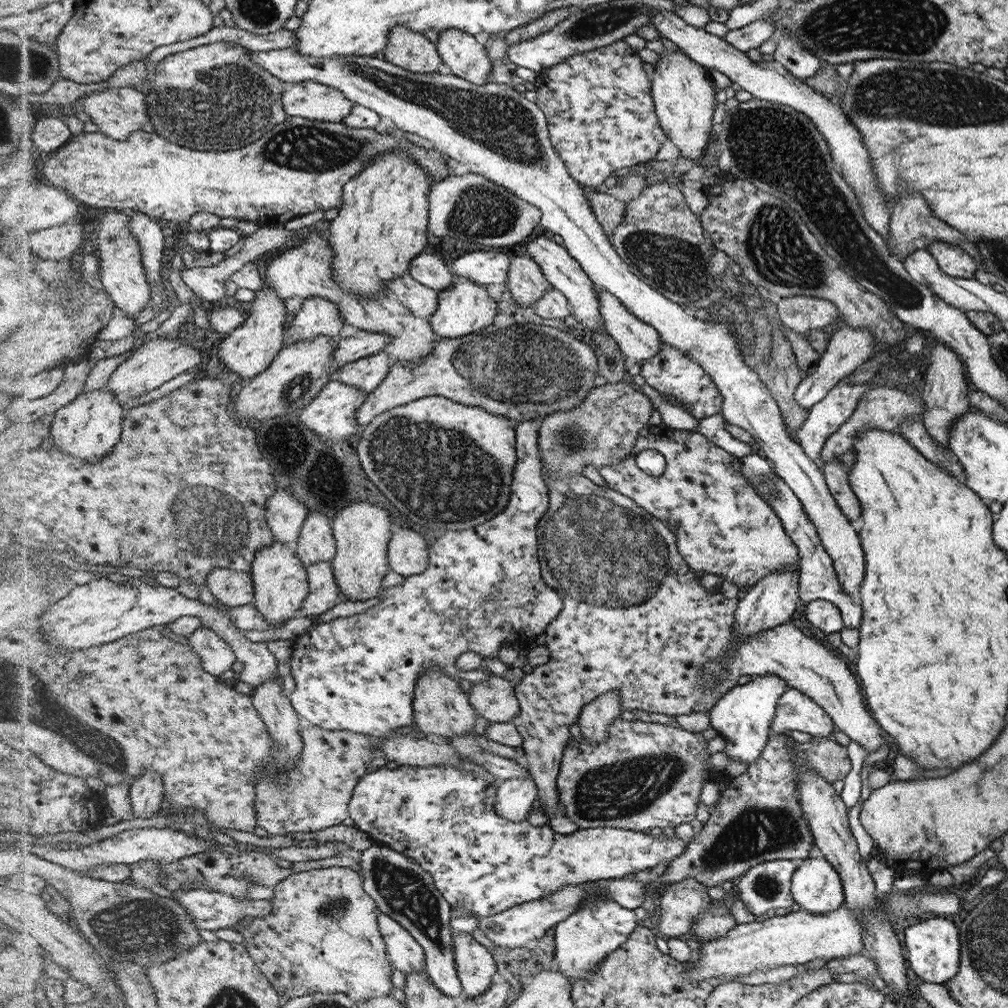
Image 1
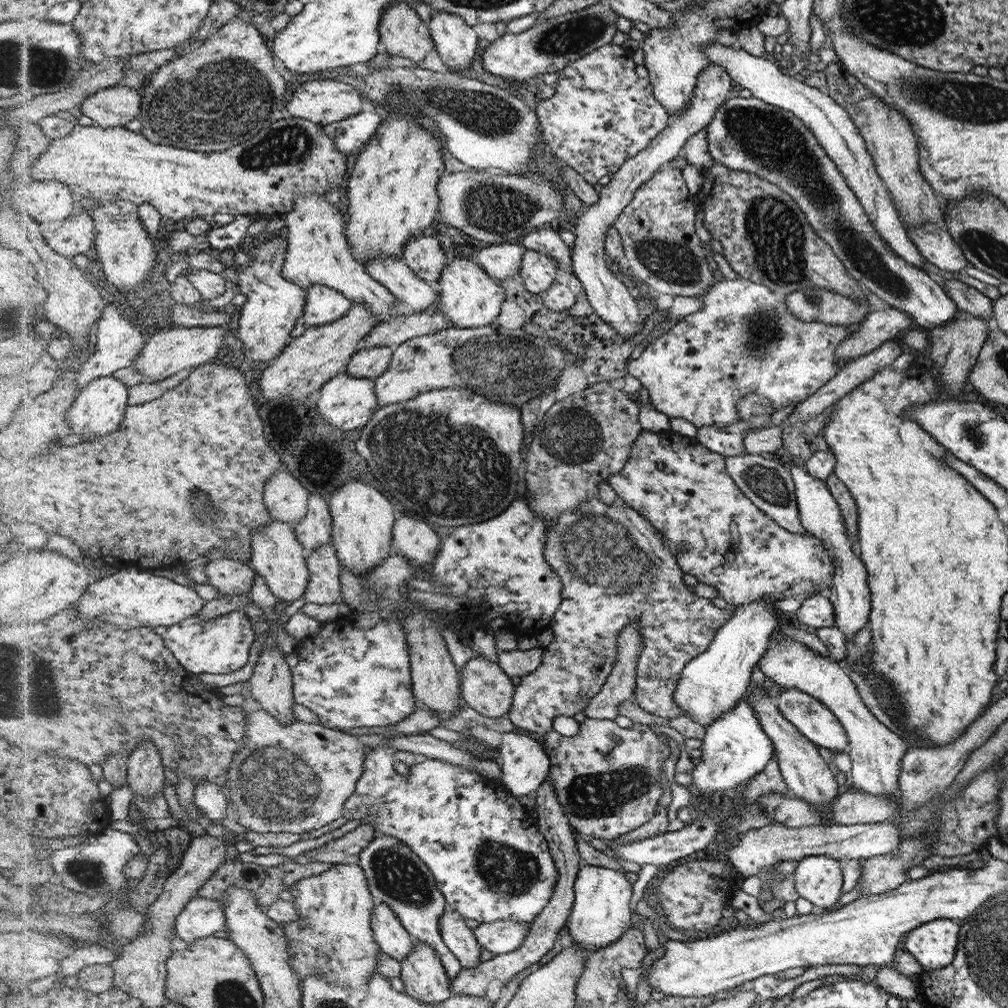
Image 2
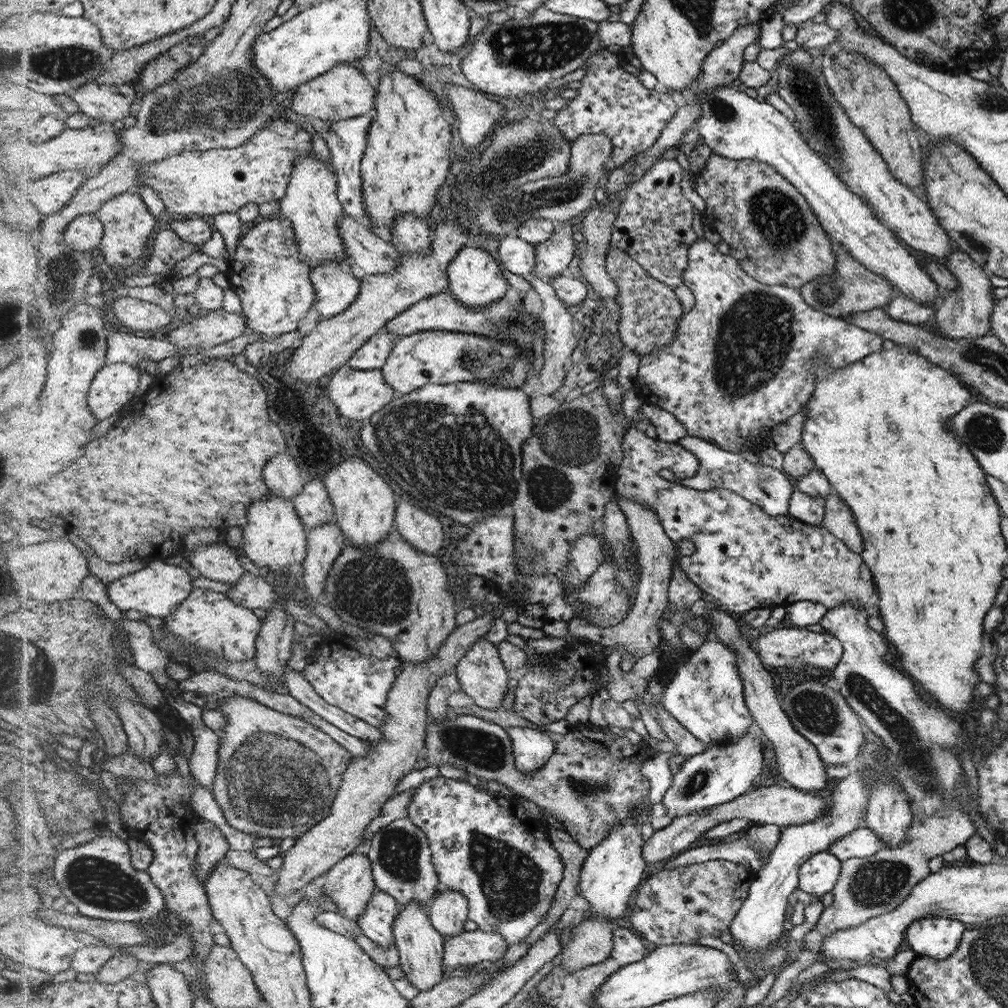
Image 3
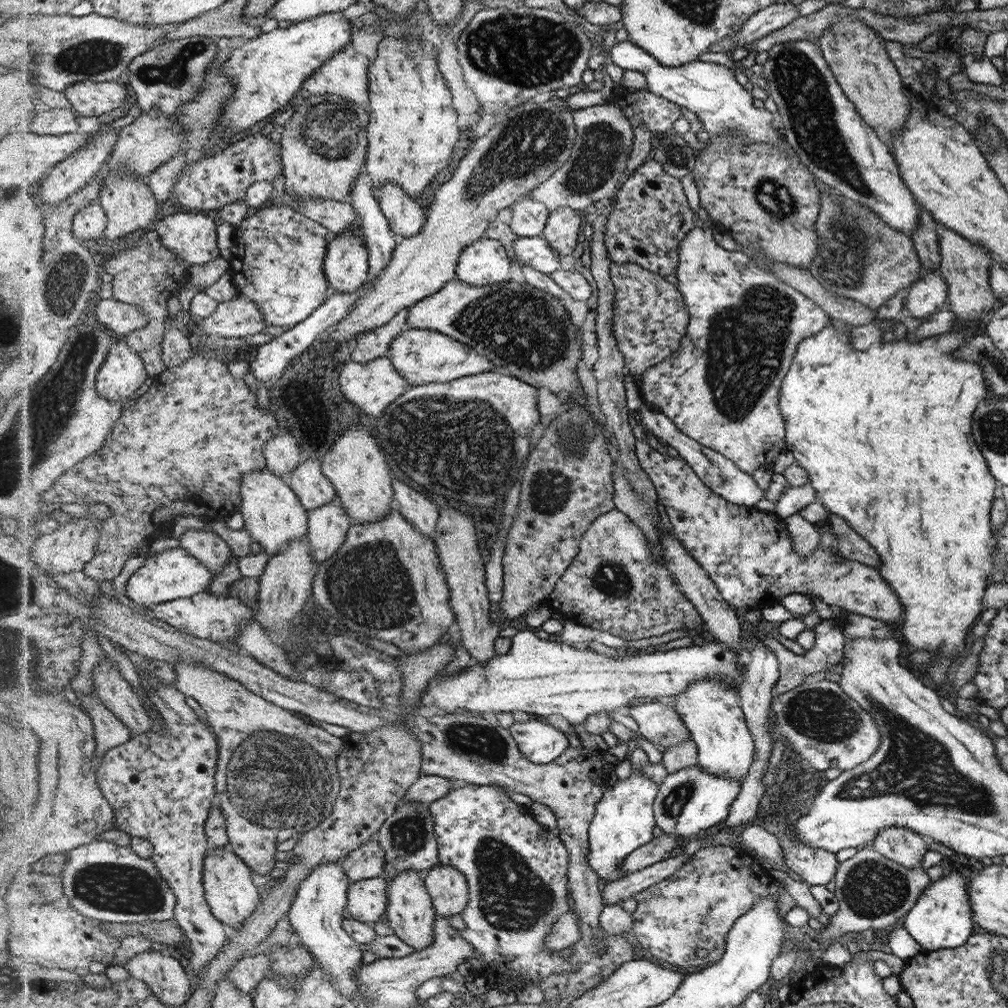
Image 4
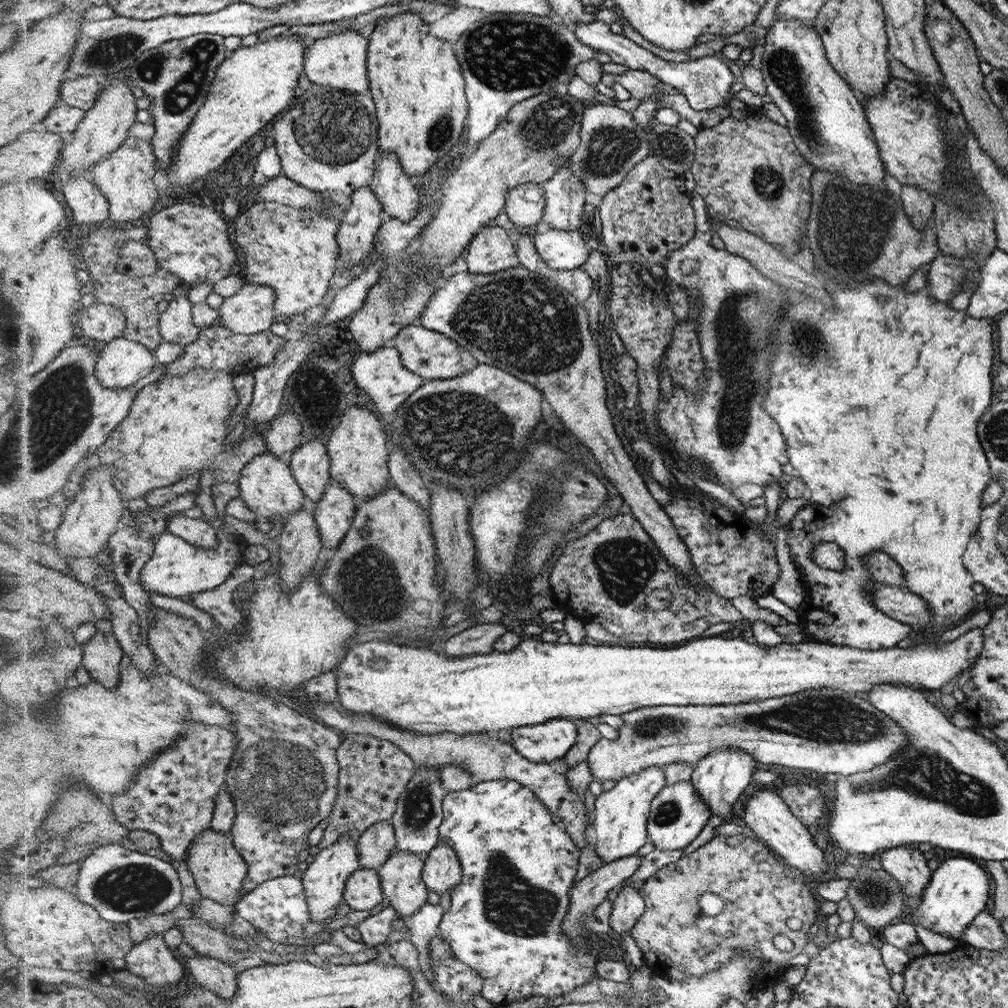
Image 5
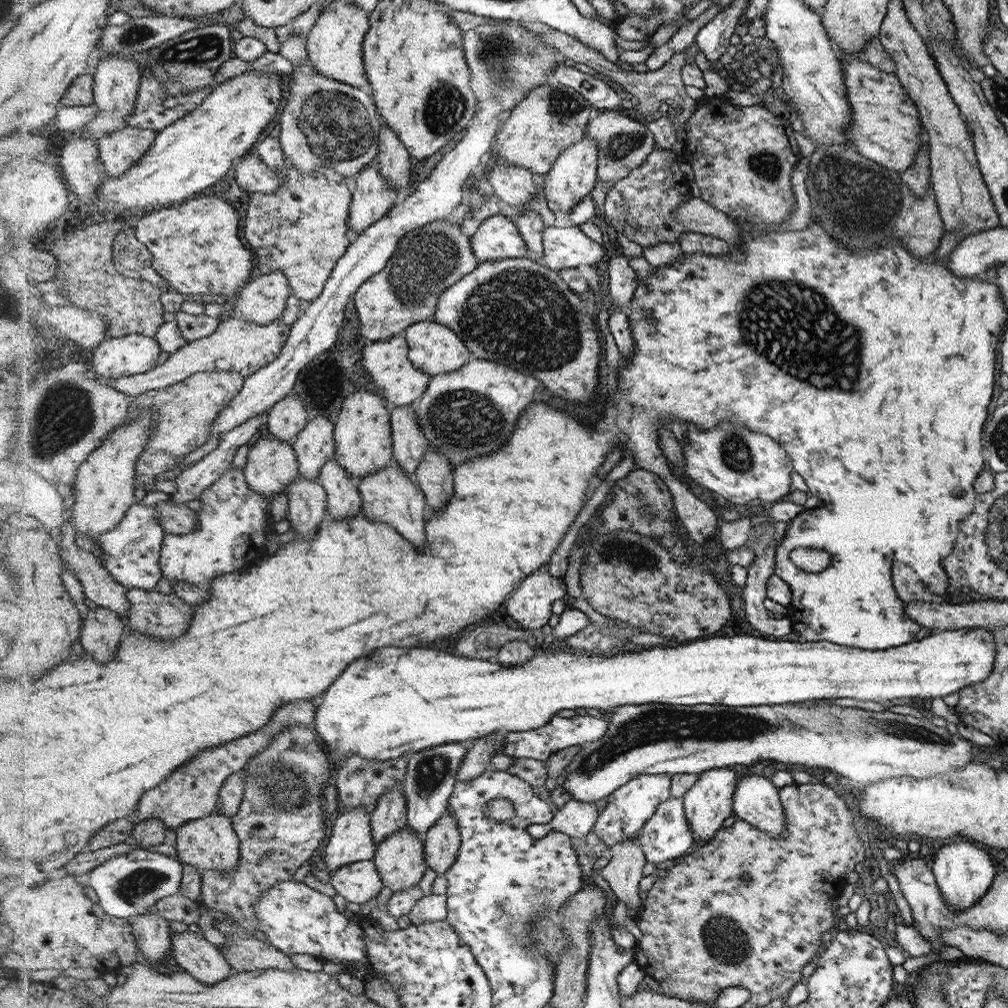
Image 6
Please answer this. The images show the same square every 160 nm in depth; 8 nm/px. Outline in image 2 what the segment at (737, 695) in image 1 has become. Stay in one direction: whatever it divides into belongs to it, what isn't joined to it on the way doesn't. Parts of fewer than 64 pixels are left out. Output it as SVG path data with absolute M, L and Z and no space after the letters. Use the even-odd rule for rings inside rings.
M745 695L732 710L725 712L705 727L701 745L701 762L691 771L693 794L700 794L707 801L712 796L724 796L732 788L743 786L748 780L764 770L775 754L774 744L757 718L750 696Z

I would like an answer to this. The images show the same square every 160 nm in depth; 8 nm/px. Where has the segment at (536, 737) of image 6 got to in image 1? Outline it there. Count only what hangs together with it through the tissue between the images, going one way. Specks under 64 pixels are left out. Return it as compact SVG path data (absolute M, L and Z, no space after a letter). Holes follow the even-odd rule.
M514 777L503 780L498 786L495 809L504 820L528 820L532 802L538 798L539 789L532 777Z

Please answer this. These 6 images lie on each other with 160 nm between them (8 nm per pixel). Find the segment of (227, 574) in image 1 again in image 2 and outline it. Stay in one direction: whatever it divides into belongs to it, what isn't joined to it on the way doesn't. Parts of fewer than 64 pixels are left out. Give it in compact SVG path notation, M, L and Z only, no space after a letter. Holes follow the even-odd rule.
M224 557L207 563L209 583L229 595L245 595L254 588L257 570L240 559Z

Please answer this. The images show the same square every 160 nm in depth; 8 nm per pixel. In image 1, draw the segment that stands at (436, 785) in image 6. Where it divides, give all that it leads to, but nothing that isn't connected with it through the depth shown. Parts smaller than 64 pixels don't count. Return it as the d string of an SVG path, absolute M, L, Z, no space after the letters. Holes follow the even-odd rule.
M374 844L362 852L359 862L362 869L363 885L374 898L380 912L391 916L422 945L425 952L427 976L446 996L462 994L462 986L456 976L452 954L453 936L450 936L450 904L435 885L434 877L418 863L408 860L403 853L396 852L388 845Z

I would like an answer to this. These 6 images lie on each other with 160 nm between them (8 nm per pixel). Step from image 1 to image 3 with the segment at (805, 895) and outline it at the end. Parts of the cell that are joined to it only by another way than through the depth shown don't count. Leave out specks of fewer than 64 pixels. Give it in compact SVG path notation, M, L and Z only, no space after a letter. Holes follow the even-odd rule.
M820 852L798 870L799 890L818 897L833 892L843 871L843 862L830 852Z

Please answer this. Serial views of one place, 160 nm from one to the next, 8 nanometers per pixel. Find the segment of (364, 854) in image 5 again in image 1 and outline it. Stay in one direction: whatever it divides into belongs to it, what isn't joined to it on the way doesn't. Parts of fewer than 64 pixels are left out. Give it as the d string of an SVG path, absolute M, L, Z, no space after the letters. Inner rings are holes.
M332 866L292 874L276 885L270 906L272 912L268 916L256 917L244 931L244 944L280 995L291 999L314 993L341 992L357 1003L367 1003L368 999L390 994L392 964L388 962L386 941L379 929L378 906L358 872Z

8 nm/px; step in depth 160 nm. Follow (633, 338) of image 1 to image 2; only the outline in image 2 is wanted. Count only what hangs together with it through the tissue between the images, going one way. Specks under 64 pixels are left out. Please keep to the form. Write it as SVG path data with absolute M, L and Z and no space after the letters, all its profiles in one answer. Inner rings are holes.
M716 63L709 64L708 68L700 74L694 98L687 104L686 111L683 114L670 115L666 130L646 150L640 151L638 155L628 159L619 168L619 171L611 176L610 182L601 188L599 201L584 207L574 222L574 226L570 226L575 234L575 243L571 254L573 274L582 282L582 290L594 312L626 339L642 330L645 314L640 310L640 304L631 295L627 285L608 268L608 260L605 256L605 238L608 229L613 228L615 220L630 204L636 190L648 182L656 171L669 165L669 162L678 156L680 148L684 148L686 142L694 134L710 124L719 106L728 98L730 90L732 90L732 79L728 71Z

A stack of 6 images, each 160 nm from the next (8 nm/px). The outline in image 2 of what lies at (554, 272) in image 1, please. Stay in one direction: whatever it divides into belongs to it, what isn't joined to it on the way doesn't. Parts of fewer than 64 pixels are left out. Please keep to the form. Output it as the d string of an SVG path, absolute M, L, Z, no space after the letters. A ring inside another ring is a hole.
M554 225L534 229L522 240L527 249L547 253L558 261L558 270L562 266L566 272L573 273L571 253L568 246L560 239L559 230Z

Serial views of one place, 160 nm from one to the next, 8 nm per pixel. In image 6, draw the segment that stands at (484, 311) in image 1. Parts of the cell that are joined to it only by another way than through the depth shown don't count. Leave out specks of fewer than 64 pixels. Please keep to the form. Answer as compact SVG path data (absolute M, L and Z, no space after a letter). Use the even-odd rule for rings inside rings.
M500 213L481 222L471 243L480 263L526 257L529 250L514 219Z

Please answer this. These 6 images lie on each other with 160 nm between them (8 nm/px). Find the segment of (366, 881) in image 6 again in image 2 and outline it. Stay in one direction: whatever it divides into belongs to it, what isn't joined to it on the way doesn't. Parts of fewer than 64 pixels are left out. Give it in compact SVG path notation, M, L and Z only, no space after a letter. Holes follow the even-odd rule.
M386 904L376 906L372 914L372 929L379 948L398 962L415 950L415 941L394 910Z

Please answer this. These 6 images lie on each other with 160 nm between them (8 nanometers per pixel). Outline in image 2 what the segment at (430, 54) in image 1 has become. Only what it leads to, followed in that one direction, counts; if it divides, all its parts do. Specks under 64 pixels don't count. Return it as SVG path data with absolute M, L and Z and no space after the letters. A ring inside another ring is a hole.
M396 2L387 8L379 24L381 50L391 56L422 63L435 43L430 38L428 27L408 4Z

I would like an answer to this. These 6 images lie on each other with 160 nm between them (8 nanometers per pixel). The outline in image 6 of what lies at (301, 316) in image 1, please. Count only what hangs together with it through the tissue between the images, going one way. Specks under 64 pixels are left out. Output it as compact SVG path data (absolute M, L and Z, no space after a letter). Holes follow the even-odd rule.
M376 160L364 167L356 179L354 198L351 200L347 222L349 234L354 237L353 232L360 234L372 223L382 219L396 198L396 191L381 175Z

